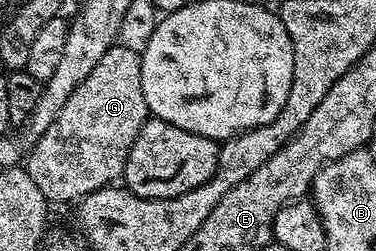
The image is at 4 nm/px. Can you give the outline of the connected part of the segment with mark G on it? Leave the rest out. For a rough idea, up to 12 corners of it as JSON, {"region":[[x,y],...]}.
{"region":[[116,43],[27,153],[50,203],[120,182],[150,117]]}

